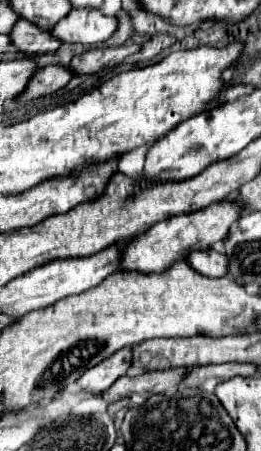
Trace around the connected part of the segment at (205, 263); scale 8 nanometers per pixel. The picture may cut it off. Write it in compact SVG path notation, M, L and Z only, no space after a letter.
M207 249L207 251L199 251L199 253L191 253L189 255L189 265L207 275L207 277L223 277L227 275L227 255L223 253L217 253L213 249Z

